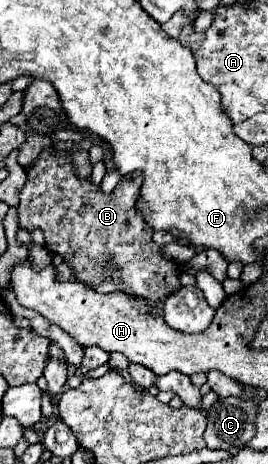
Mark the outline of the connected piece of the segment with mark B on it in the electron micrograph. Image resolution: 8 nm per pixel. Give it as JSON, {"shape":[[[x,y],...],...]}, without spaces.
{"shape":[[[45,148],[27,168],[27,182],[21,190],[19,228],[41,228],[47,248],[73,268],[77,282],[99,294],[125,292],[151,302],[163,302],[179,292],[183,266],[163,256],[161,246],[151,240],[153,228],[137,212],[143,174],[123,176],[111,194],[105,194],[91,178],[79,178],[71,154]]]}

